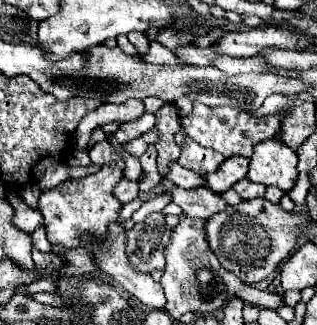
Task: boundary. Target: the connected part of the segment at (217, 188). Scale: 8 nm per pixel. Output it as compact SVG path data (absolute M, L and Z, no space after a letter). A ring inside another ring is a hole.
M244 156L226 158L216 172L212 172L212 174L206 176L208 188L212 192L216 192L216 194L222 194L222 192L230 190L236 182L240 182L240 180L246 178L248 164L250 164L250 158L244 158Z

